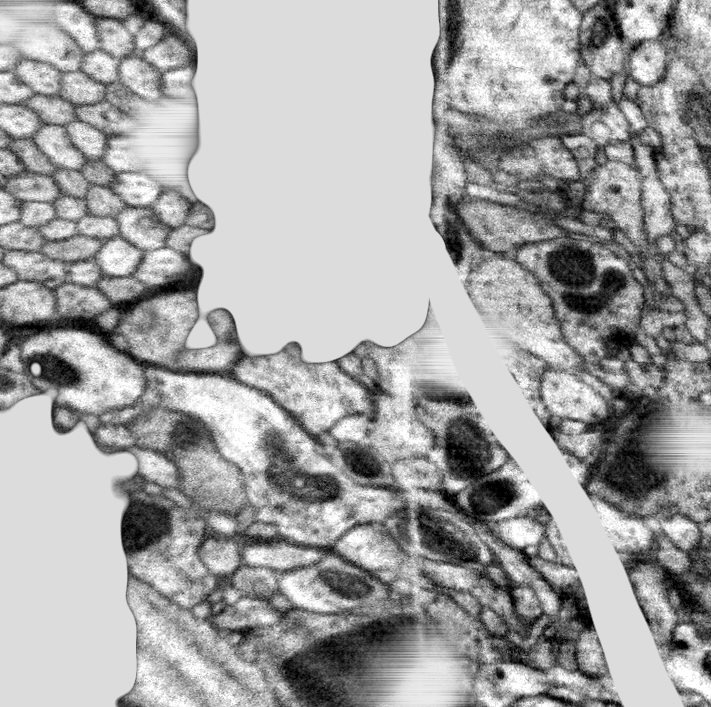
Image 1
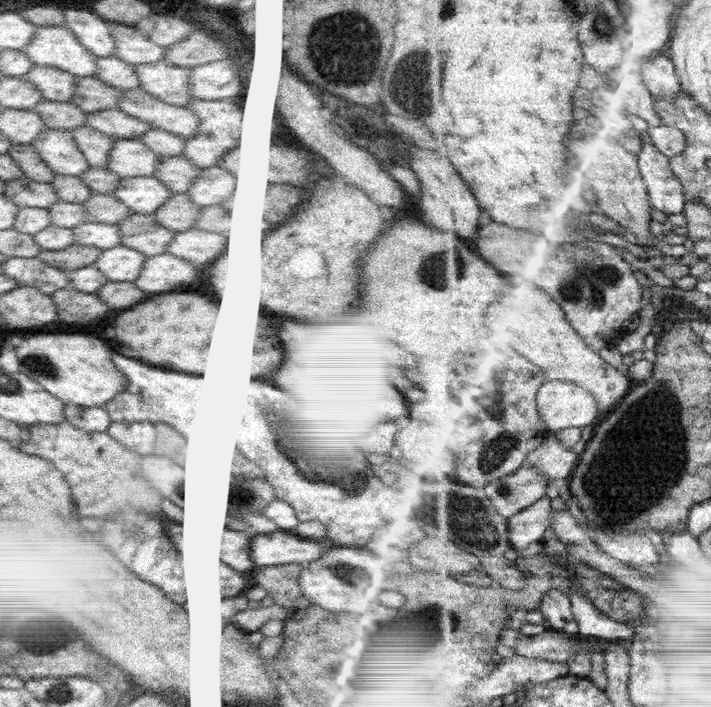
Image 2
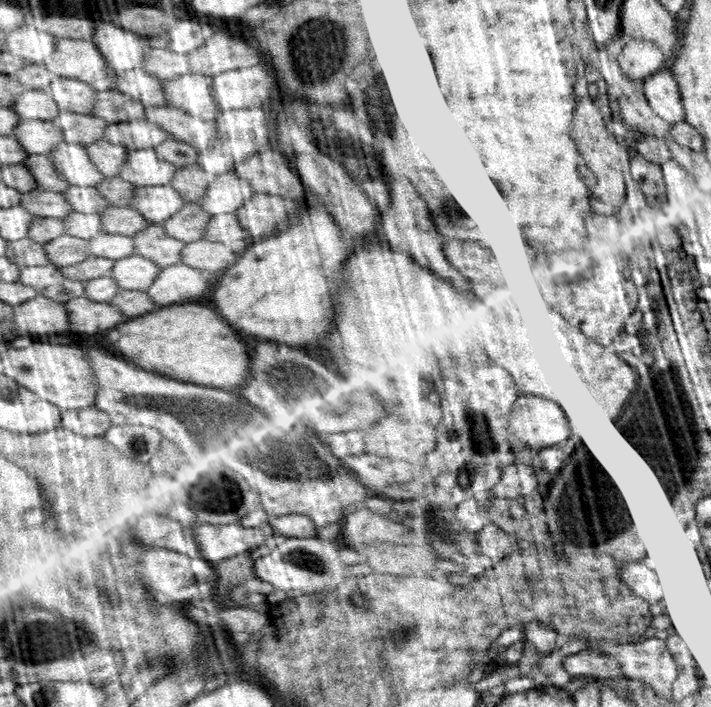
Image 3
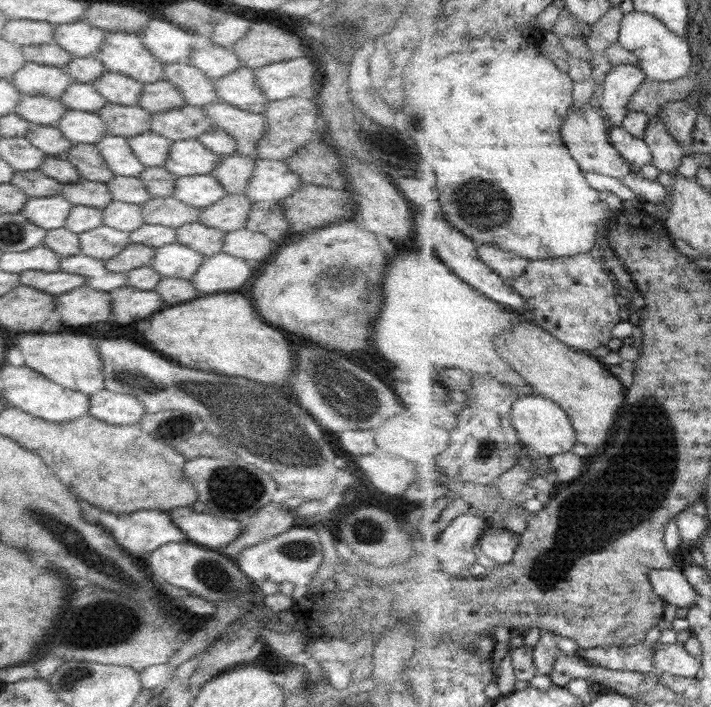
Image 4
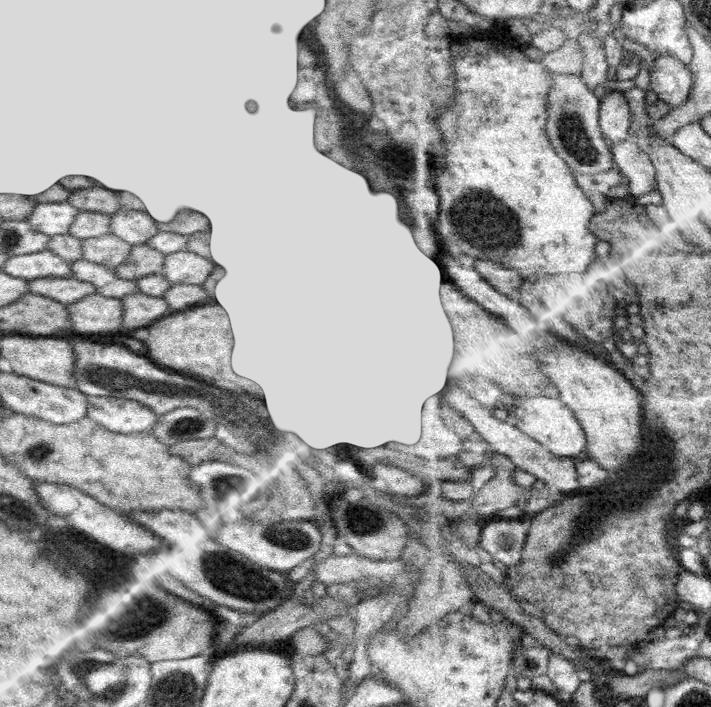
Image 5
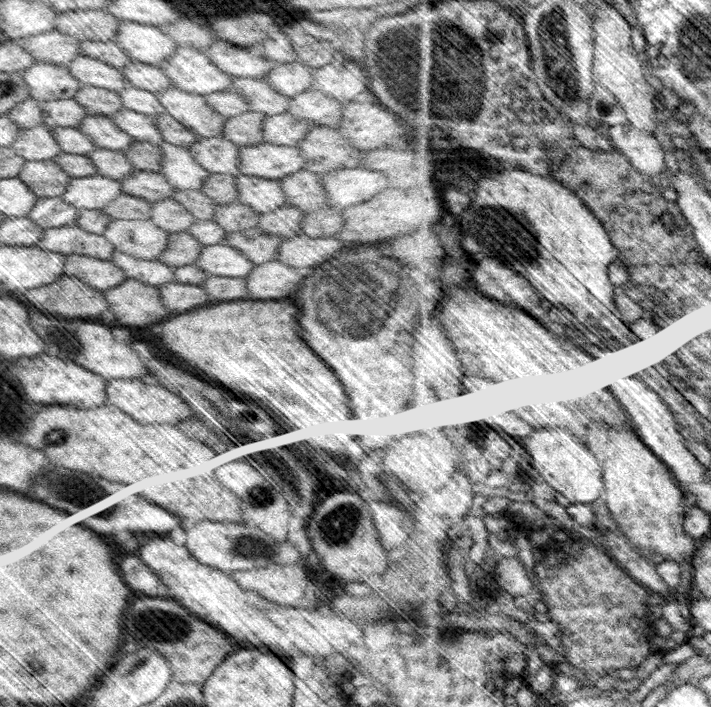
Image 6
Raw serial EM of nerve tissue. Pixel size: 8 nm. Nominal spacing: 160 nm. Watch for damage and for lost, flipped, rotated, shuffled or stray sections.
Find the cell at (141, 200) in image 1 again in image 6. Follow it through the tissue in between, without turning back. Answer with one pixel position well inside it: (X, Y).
(259, 195)

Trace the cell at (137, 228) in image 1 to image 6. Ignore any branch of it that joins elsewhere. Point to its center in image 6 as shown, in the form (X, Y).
(255, 245)

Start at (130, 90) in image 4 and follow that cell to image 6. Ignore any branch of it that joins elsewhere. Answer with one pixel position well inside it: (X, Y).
(190, 110)

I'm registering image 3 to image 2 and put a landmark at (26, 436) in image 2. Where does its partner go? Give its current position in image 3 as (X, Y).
(14, 442)

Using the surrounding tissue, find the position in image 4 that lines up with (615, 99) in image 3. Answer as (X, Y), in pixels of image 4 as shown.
(605, 104)

